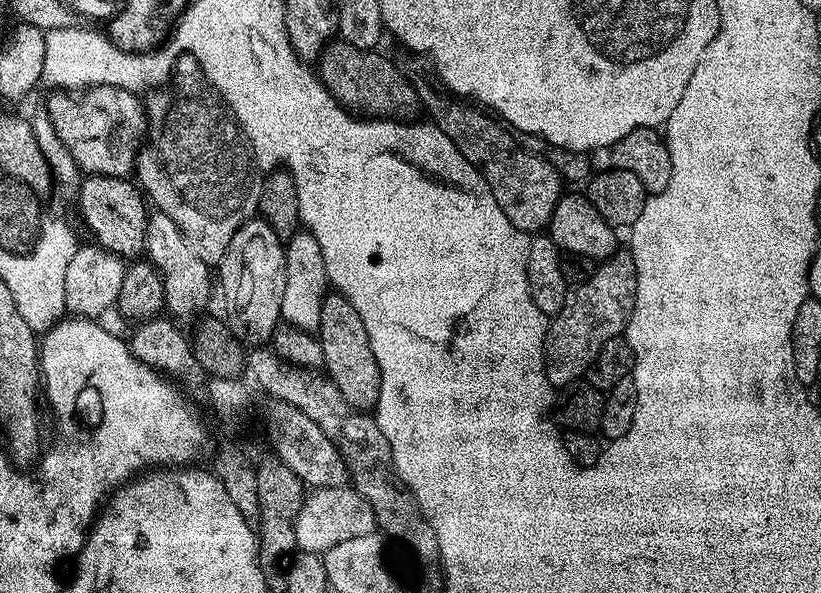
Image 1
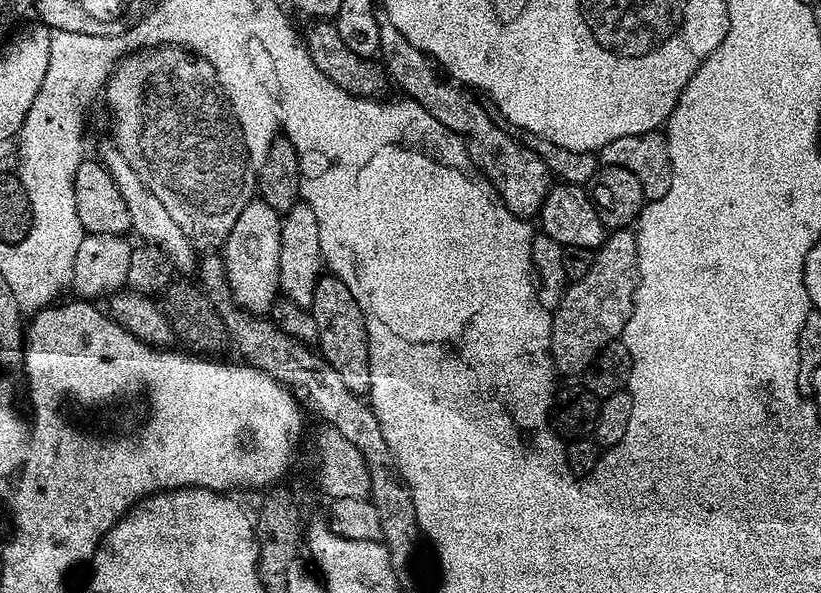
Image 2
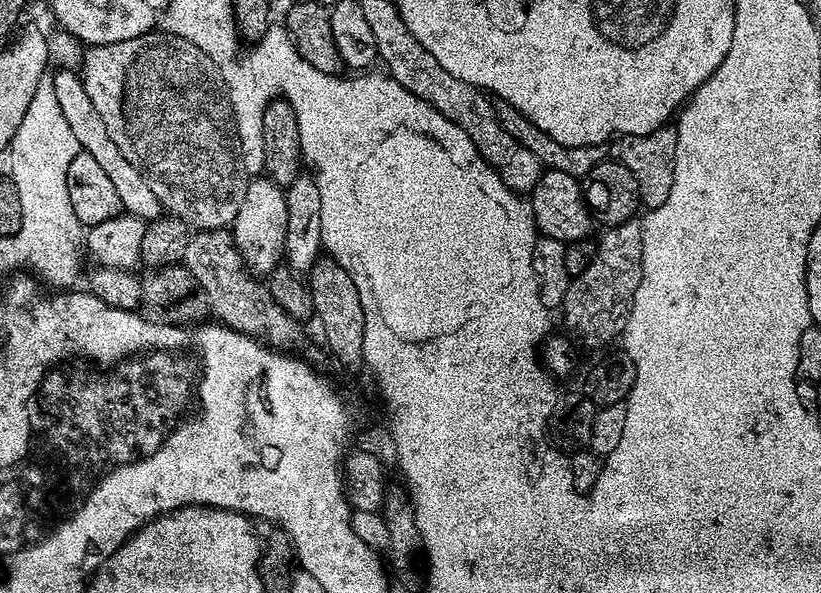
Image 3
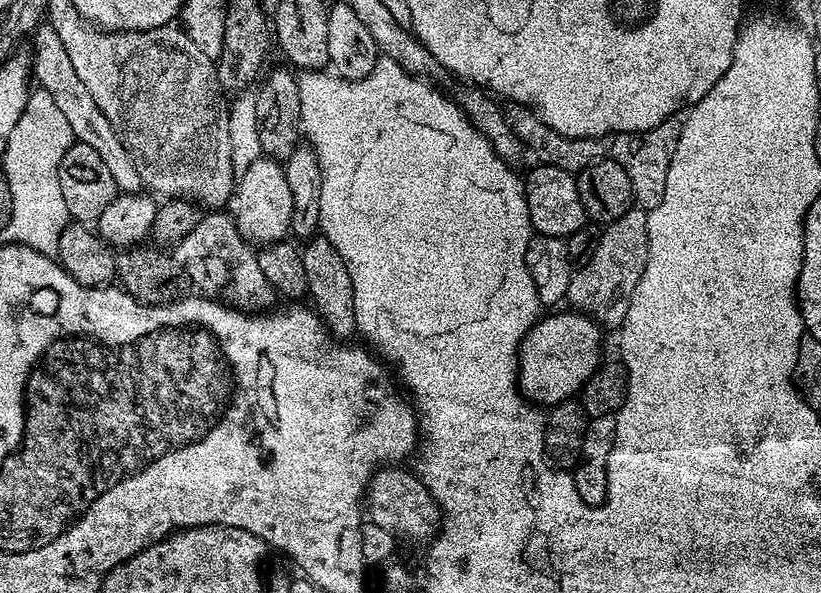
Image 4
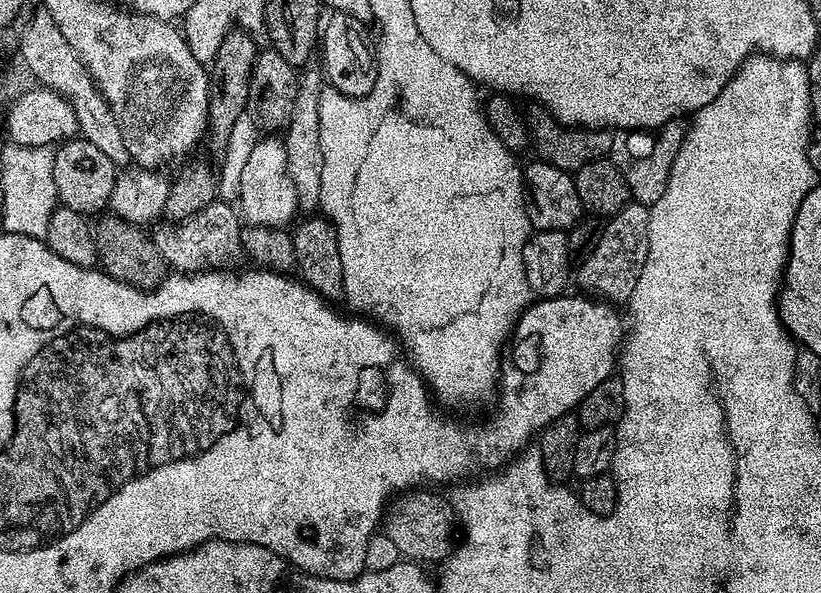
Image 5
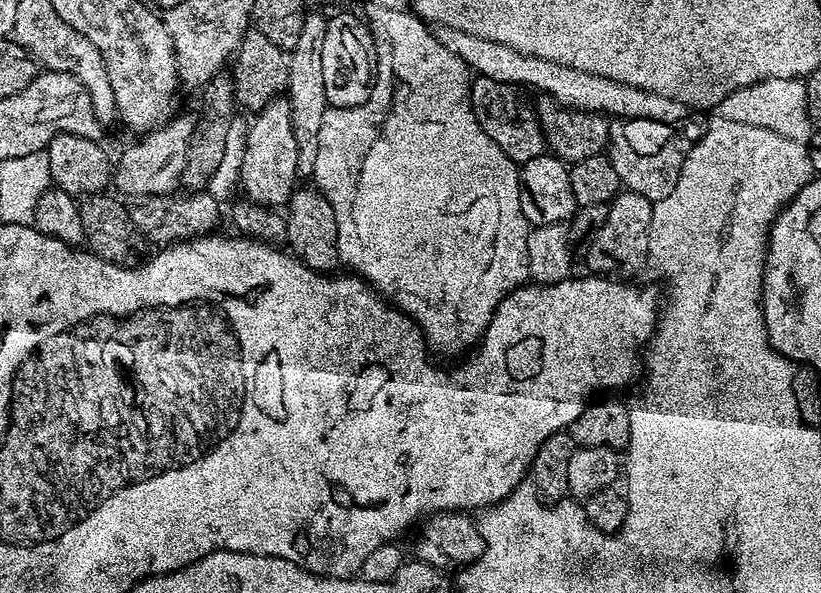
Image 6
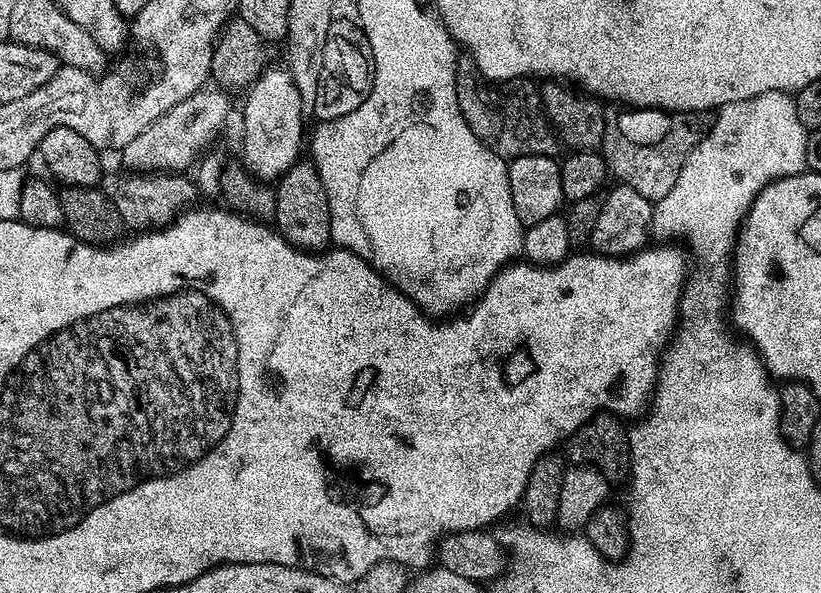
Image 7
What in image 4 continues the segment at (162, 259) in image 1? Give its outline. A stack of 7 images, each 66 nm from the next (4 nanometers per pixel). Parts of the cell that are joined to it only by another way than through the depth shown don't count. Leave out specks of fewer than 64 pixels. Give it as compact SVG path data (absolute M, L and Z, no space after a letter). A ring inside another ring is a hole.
M41 26L32 33L30 43L32 43L31 75L34 77L35 83L39 87L45 88L51 98L54 98L55 105L62 110L63 117L69 122L75 139L79 143L90 146L90 150L97 152L98 158L102 158L106 170L110 170L117 189L121 193L139 193L142 185L138 166L134 166L134 158L130 158L130 154L126 150L126 146L122 146L118 134L114 134L114 126L110 126L106 114L102 114L98 102L94 102L90 90L86 90L86 85L82 83L82 78L78 78L78 73L70 62L70 54L66 54L66 46L62 46L62 38L58 38L58 34L54 34L52 27Z

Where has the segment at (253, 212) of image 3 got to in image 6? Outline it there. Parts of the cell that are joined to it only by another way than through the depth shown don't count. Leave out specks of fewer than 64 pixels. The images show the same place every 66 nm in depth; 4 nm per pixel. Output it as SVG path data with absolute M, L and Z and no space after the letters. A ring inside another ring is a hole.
M277 98L271 100L262 111L255 113L248 124L248 137L244 139L244 157L240 167L239 187L242 189L243 195L252 203L261 204L263 208L279 209L281 206L287 205L297 187L296 166L297 142L294 138L294 126L292 125L292 107L288 105L287 99Z

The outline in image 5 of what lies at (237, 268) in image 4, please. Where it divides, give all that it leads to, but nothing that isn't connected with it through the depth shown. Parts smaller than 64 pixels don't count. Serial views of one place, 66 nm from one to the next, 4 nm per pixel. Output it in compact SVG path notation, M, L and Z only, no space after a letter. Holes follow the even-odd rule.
M213 202L195 212L188 220L164 222L160 226L161 228L156 233L151 233L151 240L157 244L165 263L179 273L191 274L208 269L220 270L231 265L228 264L231 260L241 259L242 217L231 203Z

